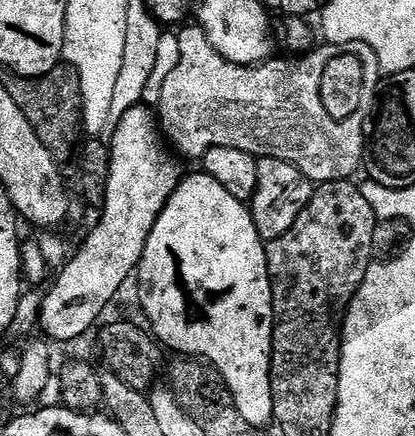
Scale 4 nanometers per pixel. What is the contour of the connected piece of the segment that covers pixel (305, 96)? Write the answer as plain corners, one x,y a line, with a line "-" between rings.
198,25
192,27
184,26
178,32
179,44
181,45
181,57
177,61
173,73
169,73
169,78
165,80
165,86
161,89
161,101
157,105
158,125
162,134
165,136
166,142
180,156
188,155
195,161
202,160
205,153
209,153
209,149
220,147
221,149
241,149
241,153
249,153
254,155
256,159
276,159
277,161
285,161
289,165
293,165
293,169
297,169
304,177
310,179
312,184
332,183
333,181
341,181
342,179
350,180
355,170
362,168
365,163
365,144
363,142
363,126
367,124
367,116
371,114
371,106
375,100
375,94
379,92
381,86
381,72
379,62
377,61
377,53
369,45
364,43
333,43
328,42
327,47
316,46
314,49
300,54
295,59
278,59
272,57
265,63
257,63
254,67
246,67
240,63
229,61
225,57
221,57
221,53
217,53
217,49
213,49
213,45
209,41
209,37

